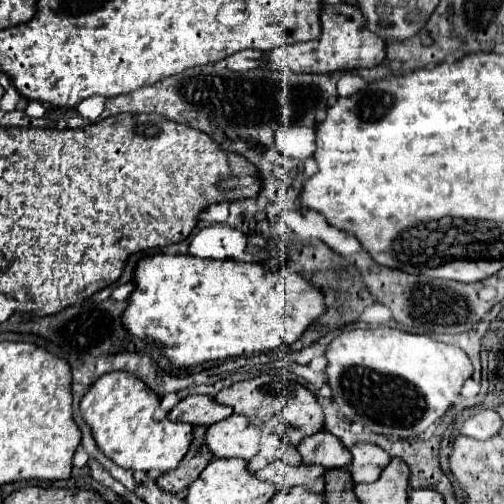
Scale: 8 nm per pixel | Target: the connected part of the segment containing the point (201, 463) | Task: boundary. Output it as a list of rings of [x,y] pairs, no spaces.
[[[194,426],[194,440],[192,440],[192,446],[190,446],[186,458],[178,464],[178,468],[164,472],[158,478],[160,488],[170,490],[170,492],[180,492],[180,490],[188,488],[200,476],[200,472],[212,460],[212,452],[208,450],[208,454],[206,454],[206,430],[208,430],[208,426]]]

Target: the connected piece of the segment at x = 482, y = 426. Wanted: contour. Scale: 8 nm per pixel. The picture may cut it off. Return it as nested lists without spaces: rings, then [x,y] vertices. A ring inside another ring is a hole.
[[[480,410],[462,424],[460,432],[476,440],[488,440],[496,436],[500,428],[502,428],[502,418],[494,410]]]

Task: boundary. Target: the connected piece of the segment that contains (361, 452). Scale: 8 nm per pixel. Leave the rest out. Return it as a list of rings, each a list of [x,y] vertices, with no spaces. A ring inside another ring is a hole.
[[[356,444],[350,448],[354,460],[350,466],[352,478],[356,484],[360,482],[376,482],[376,478],[380,478],[382,470],[390,464],[390,454],[384,452],[380,446],[376,444]]]

